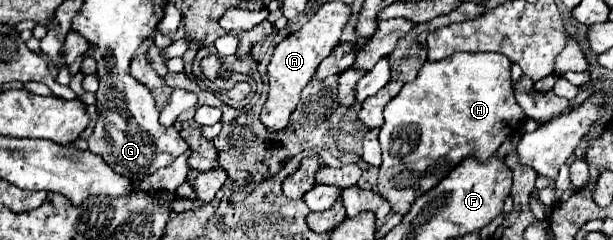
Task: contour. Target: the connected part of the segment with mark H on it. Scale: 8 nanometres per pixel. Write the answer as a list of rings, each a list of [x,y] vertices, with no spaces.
[[[462,52],[452,54],[440,62],[426,62],[414,82],[404,84],[400,94],[392,98],[384,108],[384,124],[380,128],[382,144],[382,166],[378,176],[378,192],[390,202],[394,214],[408,214],[412,202],[430,192],[462,158],[474,152],[478,160],[488,160],[500,144],[520,126],[524,112],[514,98],[510,82],[508,56],[500,52]]]

